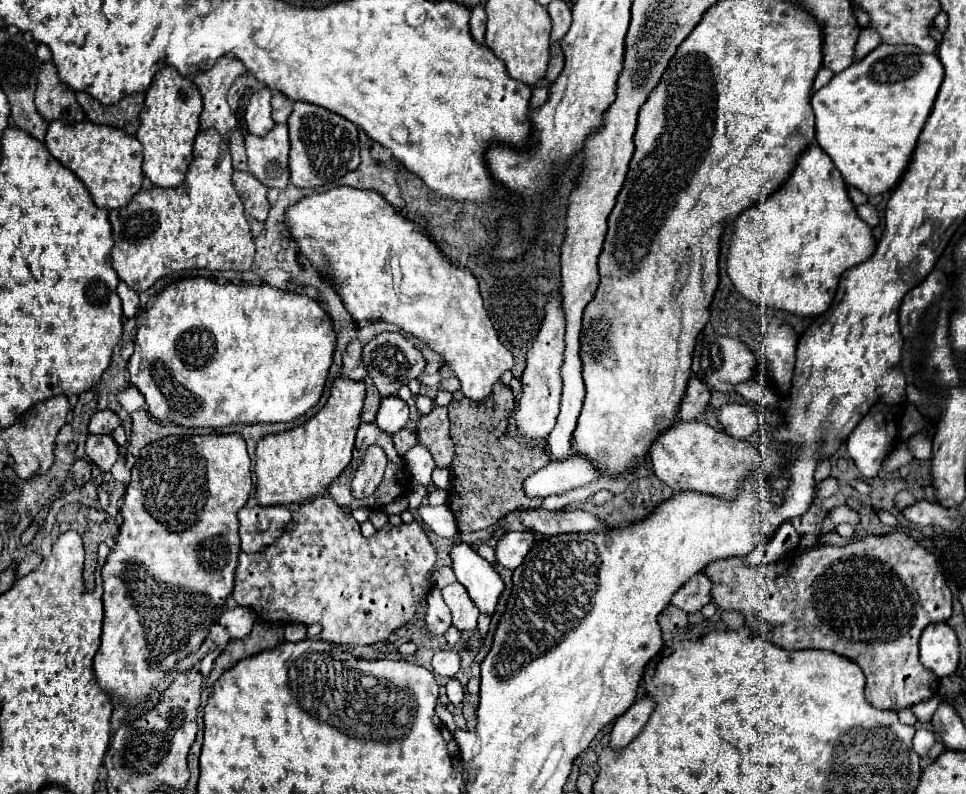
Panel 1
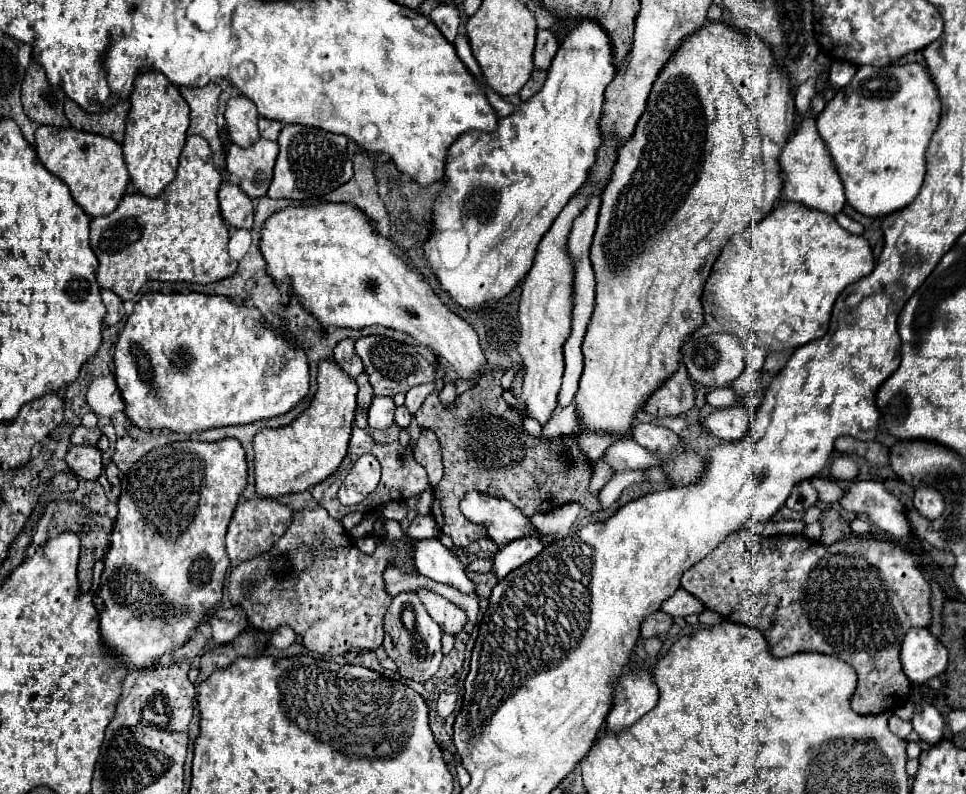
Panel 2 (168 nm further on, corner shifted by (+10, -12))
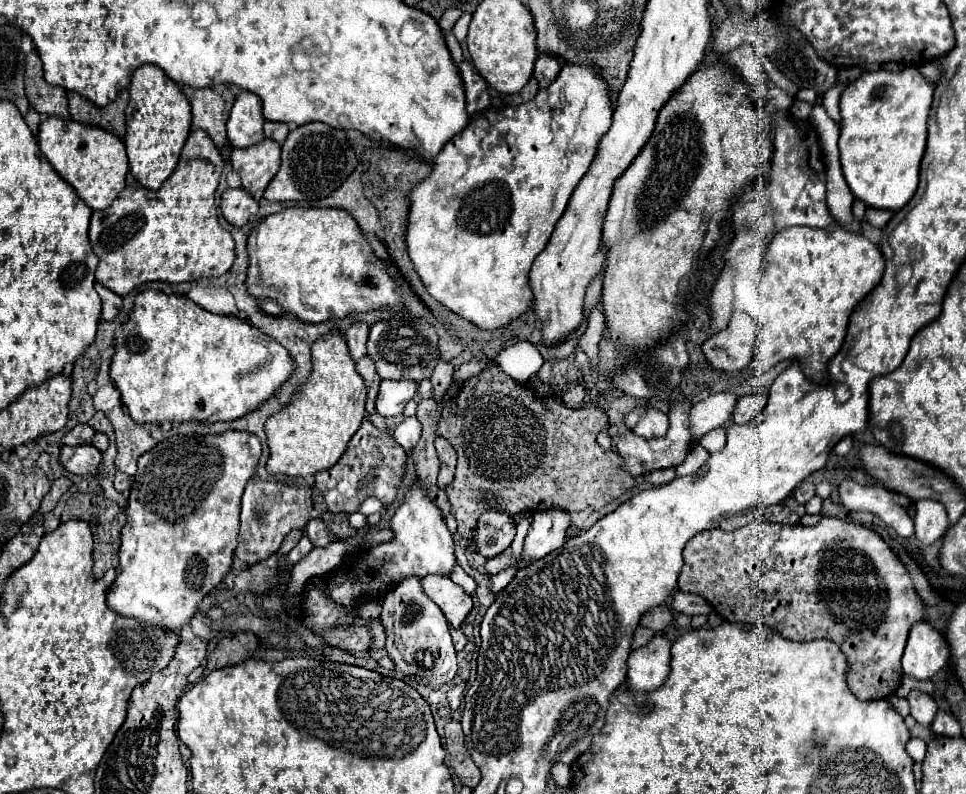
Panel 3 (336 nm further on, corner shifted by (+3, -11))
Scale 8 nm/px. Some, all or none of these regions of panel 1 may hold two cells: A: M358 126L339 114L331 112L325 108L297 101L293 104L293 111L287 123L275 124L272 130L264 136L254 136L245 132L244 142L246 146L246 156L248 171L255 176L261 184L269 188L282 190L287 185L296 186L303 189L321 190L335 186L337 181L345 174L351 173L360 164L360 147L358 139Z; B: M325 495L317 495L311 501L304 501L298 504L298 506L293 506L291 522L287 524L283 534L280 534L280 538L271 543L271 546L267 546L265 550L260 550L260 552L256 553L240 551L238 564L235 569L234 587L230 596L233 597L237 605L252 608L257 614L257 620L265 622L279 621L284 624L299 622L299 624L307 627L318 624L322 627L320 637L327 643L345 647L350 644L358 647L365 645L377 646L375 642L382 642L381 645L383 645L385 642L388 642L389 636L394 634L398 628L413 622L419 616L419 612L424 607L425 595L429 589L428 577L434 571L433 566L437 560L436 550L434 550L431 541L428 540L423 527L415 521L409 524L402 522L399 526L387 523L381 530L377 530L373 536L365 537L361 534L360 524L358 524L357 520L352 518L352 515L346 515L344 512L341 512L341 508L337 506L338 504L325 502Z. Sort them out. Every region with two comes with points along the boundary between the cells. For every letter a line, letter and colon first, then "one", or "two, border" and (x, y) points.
A: two, border (286, 123), (289, 141), (287, 164), (290, 184)
B: one

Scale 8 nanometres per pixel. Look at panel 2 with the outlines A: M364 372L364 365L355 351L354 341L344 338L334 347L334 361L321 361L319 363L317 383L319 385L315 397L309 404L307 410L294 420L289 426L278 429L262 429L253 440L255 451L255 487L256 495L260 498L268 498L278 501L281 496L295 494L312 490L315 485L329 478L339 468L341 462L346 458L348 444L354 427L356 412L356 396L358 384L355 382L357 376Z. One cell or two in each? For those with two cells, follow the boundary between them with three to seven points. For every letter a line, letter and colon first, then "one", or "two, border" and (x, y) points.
A: two, border (333, 361), (344, 372), (354, 381)

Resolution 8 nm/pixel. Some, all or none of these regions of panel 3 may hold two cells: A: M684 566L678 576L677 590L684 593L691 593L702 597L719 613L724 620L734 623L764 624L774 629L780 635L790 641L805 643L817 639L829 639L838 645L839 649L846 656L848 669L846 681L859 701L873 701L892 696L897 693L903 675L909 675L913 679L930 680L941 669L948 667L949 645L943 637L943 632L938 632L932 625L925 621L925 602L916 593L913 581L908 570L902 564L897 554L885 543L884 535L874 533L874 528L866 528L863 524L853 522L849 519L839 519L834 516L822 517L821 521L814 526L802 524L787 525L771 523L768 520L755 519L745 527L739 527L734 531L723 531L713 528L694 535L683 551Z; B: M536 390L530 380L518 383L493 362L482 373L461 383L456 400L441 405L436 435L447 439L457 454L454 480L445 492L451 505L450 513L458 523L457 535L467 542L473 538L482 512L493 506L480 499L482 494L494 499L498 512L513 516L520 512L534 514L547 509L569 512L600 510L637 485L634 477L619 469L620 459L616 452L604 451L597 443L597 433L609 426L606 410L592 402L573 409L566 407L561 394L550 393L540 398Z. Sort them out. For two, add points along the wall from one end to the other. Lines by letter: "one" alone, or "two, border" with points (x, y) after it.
A: two, border (924, 621), (917, 621), (909, 629), (900, 660), (903, 674)
B: one

